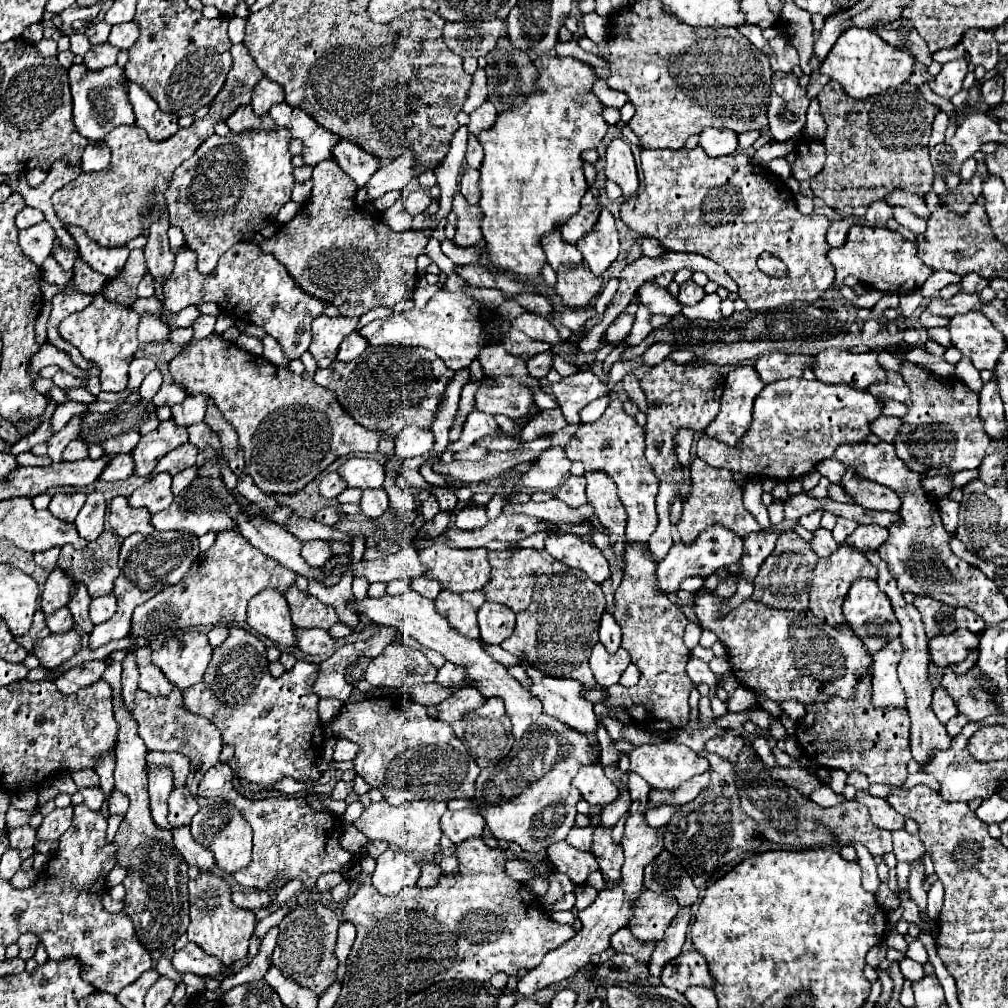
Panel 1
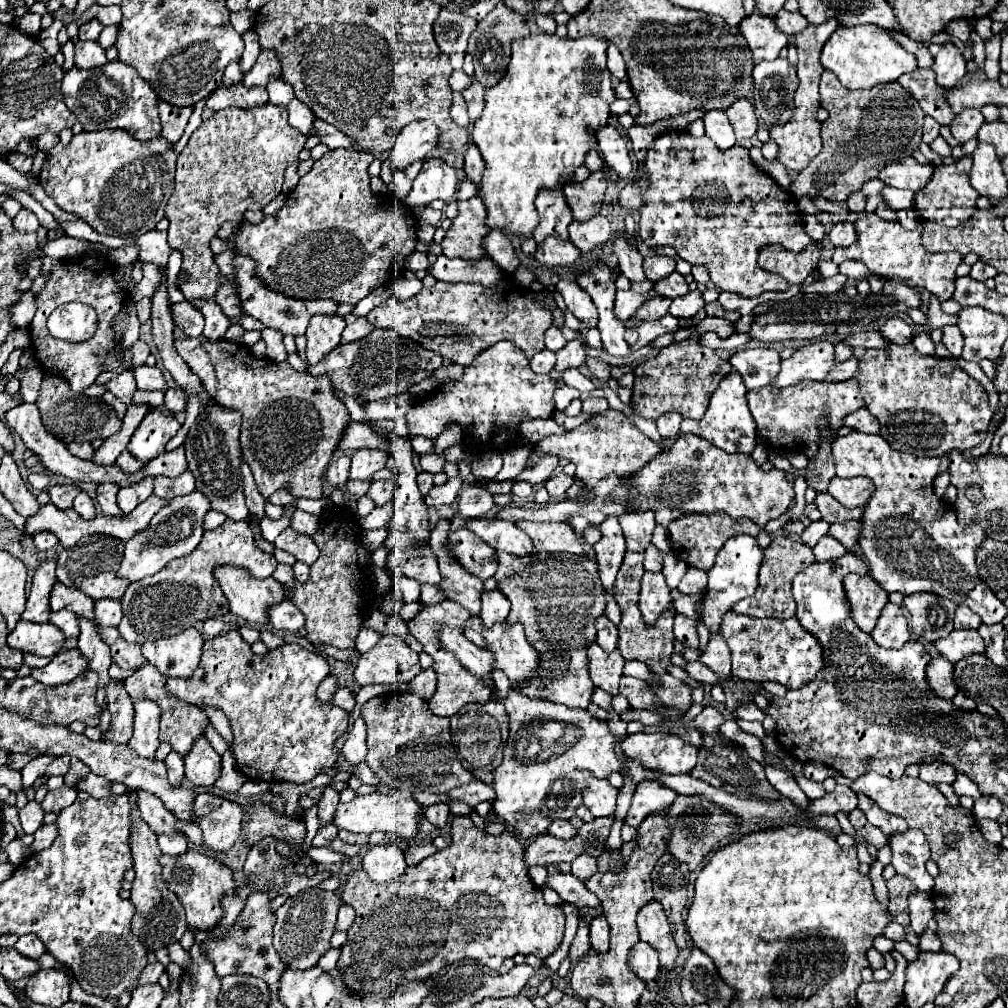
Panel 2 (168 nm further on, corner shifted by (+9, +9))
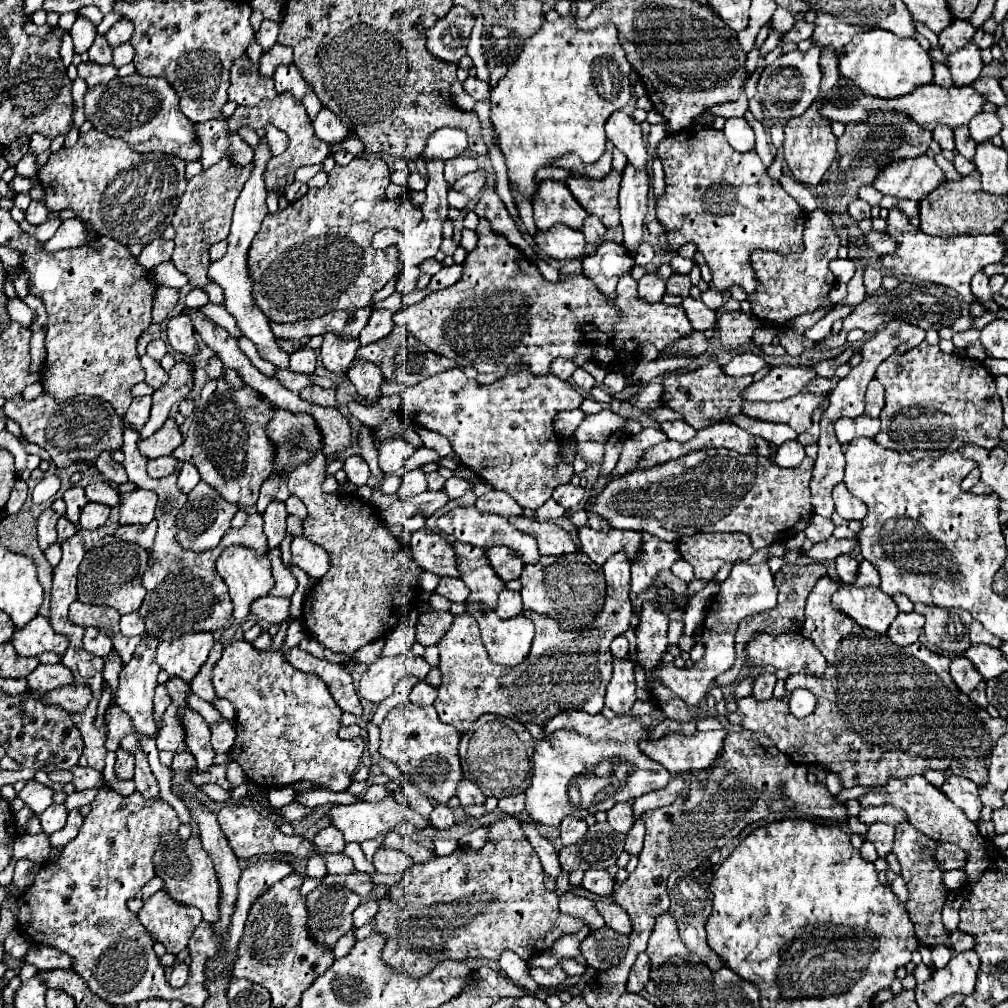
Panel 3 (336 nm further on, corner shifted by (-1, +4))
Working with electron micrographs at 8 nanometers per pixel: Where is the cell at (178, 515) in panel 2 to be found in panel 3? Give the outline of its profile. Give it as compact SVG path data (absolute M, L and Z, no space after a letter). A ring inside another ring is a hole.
M200 482L192 492L188 492L188 500L184 508L178 512L178 522L176 522L178 544L184 550L192 550L192 552L206 552L216 548L224 532L230 528L230 520L236 512L238 512L238 506L226 504L226 500L222 500L222 496L214 492L214 488Z

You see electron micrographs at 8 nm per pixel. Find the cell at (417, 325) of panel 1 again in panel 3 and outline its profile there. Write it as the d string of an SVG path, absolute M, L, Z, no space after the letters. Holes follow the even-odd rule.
M484 218L478 220L476 228L478 244L474 252L468 252L463 263L462 278L458 284L438 290L430 296L426 296L422 302L404 308L394 314L396 326L406 326L414 338L430 346L436 354L446 356L454 360L460 366L472 366L482 374L506 374L512 372L512 366L516 362L524 362L530 366L536 374L548 374L550 362L558 356L572 358L578 350L580 342L592 344L592 354L596 360L604 364L618 364L626 358L634 358L638 354L638 346L648 340L658 350L662 350L666 344L678 340L680 336L686 336L692 332L690 322L686 320L686 314L682 308L666 306L664 302L658 304L646 304L638 300L638 282L626 272L622 280L618 282L618 292L614 300L606 300L598 288L594 288L594 282L586 280L582 274L574 274L566 280L560 280L556 284L542 278L536 266L528 262L528 258L510 244L506 236L496 234L490 228L490 222Z

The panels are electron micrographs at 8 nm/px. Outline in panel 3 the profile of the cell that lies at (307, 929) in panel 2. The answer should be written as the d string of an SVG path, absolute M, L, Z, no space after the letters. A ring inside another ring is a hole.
M318 886L306 896L308 934L324 946L334 948L338 938L350 932L352 912L360 904L360 896L344 886Z

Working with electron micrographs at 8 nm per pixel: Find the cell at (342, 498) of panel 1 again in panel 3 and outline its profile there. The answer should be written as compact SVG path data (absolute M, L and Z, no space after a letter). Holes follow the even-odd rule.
M396 474L394 476L384 476L384 480L380 484L380 492L384 492L384 494L396 494L400 482L402 482L402 478L396 476Z

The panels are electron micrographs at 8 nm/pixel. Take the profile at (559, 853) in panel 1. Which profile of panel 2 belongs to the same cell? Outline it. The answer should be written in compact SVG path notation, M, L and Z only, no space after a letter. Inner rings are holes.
M580 855L580 857L576 857L576 859L572 861L572 875L576 875L576 877L582 879L582 881L590 879L596 871L598 871L596 859L590 857L590 855Z

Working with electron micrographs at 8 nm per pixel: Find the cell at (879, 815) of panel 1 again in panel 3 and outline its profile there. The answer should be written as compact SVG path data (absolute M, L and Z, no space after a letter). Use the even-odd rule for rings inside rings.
M902 822L896 824L896 840L894 840L894 848L892 852L896 854L900 866L902 866L902 878L908 886L910 892L910 900L906 902L906 910L910 914L910 920L916 928L916 938L920 944L926 946L934 946L934 944L948 944L948 932L944 930L942 922L940 922L940 910L946 902L946 888L942 884L942 870L938 868L938 864L934 864L934 840L930 840L928 836L922 836L922 832L918 832L912 824Z

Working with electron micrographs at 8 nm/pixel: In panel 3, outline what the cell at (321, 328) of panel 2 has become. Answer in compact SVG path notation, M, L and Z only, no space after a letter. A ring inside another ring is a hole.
M332 332L324 334L324 342L320 348L320 358L322 358L324 368L334 374L344 374L350 368L358 348L360 348L358 338L346 340Z

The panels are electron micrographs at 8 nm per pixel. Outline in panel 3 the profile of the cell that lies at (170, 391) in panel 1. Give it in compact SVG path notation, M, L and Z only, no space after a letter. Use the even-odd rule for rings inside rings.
M144 354L140 360L142 360L142 368L146 370L146 384L148 384L148 386L152 386L152 388L156 390L156 388L160 388L162 384L166 384L168 374L162 370L160 362L156 362L156 360L150 358L148 354Z

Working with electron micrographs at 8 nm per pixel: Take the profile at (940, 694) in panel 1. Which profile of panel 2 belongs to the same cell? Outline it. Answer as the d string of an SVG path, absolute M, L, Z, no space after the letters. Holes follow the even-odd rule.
M938 655L936 659L930 661L926 673L928 673L928 683L936 691L936 695L944 699L952 699L956 695L958 687L954 683L954 663Z

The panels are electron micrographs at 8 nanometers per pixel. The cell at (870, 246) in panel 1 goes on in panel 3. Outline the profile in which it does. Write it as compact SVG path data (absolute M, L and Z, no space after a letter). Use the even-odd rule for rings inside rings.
M890 210L888 212L888 234L896 242L896 250L892 254L878 256L876 262L882 270L890 272L892 276L916 280L916 282L934 282L948 286L956 290L962 300L974 302L974 296L970 292L970 280L972 276L982 270L986 264L1000 262L1006 254L1006 246L998 236L954 236L954 238L936 238L930 234L924 234L920 228L914 228L908 222L908 216L900 210Z

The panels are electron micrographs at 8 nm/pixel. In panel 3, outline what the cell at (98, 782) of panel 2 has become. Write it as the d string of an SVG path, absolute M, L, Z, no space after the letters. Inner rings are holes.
M74 766L74 780L72 784L76 786L76 790L100 790L104 788L104 780L102 780L102 772L92 770L92 768L82 768L82 766Z

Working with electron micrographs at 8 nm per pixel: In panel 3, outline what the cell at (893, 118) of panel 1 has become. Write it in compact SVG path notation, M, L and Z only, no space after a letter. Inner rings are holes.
M872 112L862 122L846 124L844 134L838 138L838 158L816 186L818 208L828 214L846 212L848 202L858 198L858 190L862 186L872 186L876 176L892 162L922 156L930 148L930 142L932 132L918 126L918 122L902 112Z

